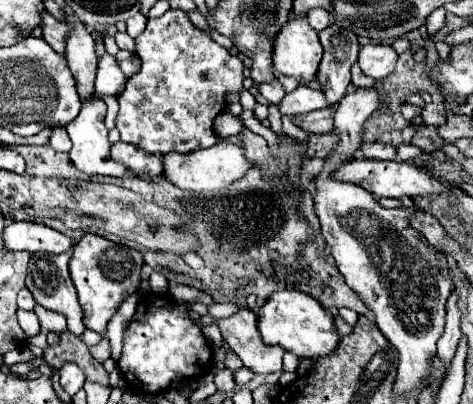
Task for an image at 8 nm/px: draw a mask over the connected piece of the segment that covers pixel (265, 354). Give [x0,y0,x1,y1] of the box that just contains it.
[218,309,286,373]

